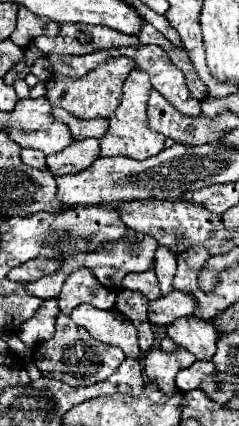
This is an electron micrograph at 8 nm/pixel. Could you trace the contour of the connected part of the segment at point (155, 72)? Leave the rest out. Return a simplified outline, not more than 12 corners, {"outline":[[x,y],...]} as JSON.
{"outline":[[158,45],[124,49],[136,69],[180,113],[198,117],[184,75]]}

